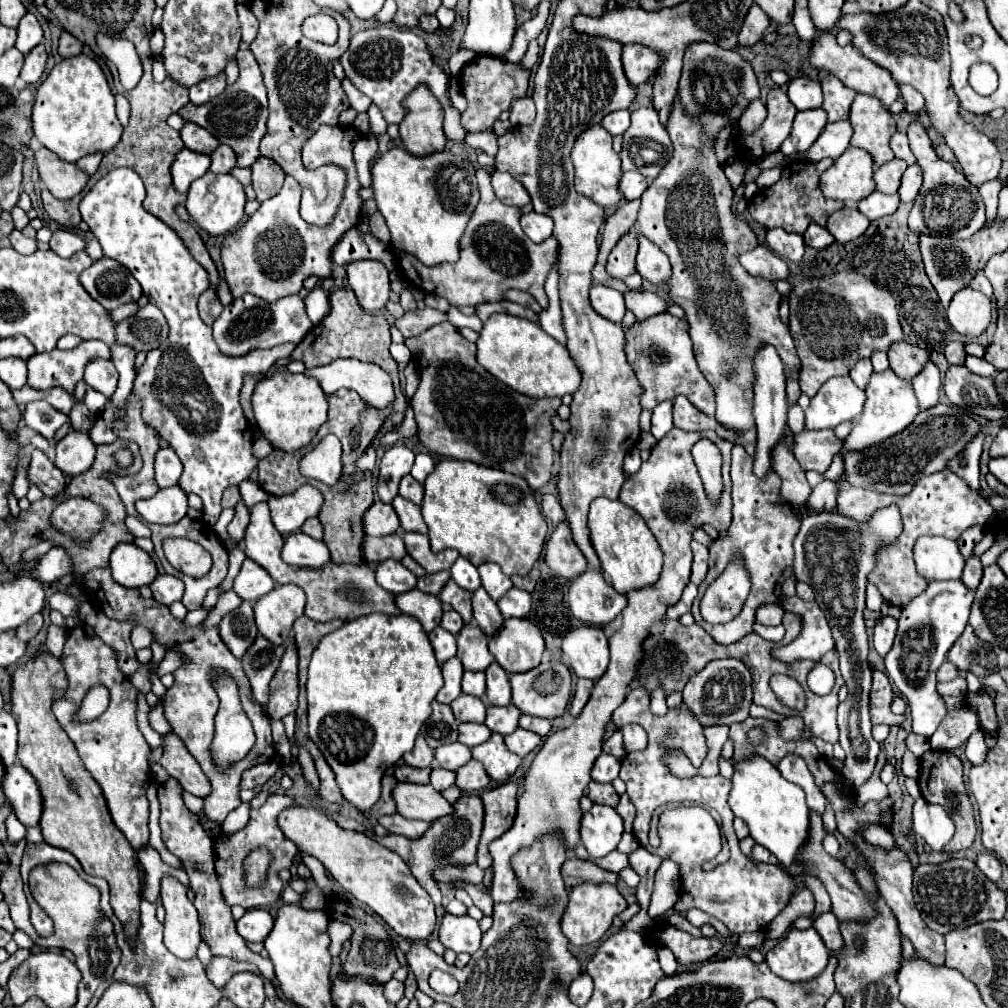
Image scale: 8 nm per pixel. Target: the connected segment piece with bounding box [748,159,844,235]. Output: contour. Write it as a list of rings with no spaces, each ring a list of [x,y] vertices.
[[[822,159],[816,163],[810,161],[790,161],[782,169],[782,177],[778,183],[774,183],[768,189],[760,189],[758,195],[748,203],[748,211],[754,221],[764,225],[766,229],[782,227],[790,233],[804,233],[810,223],[826,225],[828,217],[834,211],[840,211],[844,207],[842,201],[826,199],[820,191],[820,175],[834,163],[834,159]]]

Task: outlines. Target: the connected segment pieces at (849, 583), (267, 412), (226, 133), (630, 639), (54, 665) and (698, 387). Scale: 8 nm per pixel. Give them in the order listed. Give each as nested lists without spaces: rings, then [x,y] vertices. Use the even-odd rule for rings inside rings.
[[[886,507],[876,511],[866,523],[858,523],[838,513],[806,515],[794,539],[794,577],[812,587],[816,603],[826,613],[840,655],[840,671],[848,687],[848,699],[838,705],[838,729],[840,745],[846,751],[842,781],[854,791],[870,779],[880,753],[880,743],[870,735],[872,723],[868,719],[868,687],[872,671],[868,667],[868,635],[862,615],[866,609],[866,575],[874,567],[876,549],[890,541],[894,543],[900,531],[900,511],[890,511],[890,507]]]
[[[282,369],[282,371],[270,373],[266,379],[262,379],[256,385],[252,395],[252,409],[254,409],[260,433],[272,443],[272,447],[292,453],[308,445],[312,437],[318,433],[320,425],[326,421],[328,403],[316,379],[306,375],[294,375]]]
[[[240,51],[236,59],[240,67],[238,81],[226,87],[222,95],[218,95],[216,99],[212,99],[212,103],[206,103],[204,107],[194,107],[192,103],[188,103],[188,107],[180,109],[180,115],[186,121],[192,121],[208,129],[220,143],[232,147],[238,157],[238,167],[250,167],[260,157],[260,141],[266,135],[268,99],[266,99],[266,87],[262,83],[262,73],[254,55],[250,51]]]
[[[672,429],[668,435],[664,435],[656,447],[652,449],[652,455],[638,473],[630,475],[620,491],[620,501],[632,509],[636,509],[648,527],[654,531],[654,537],[660,543],[660,549],[664,553],[664,569],[660,573],[660,579],[650,585],[636,591],[630,591],[628,605],[622,611],[622,627],[610,637],[610,665],[608,671],[602,675],[600,681],[594,683],[592,697],[586,703],[584,711],[574,719],[574,723],[566,729],[560,729],[552,733],[546,743],[542,745],[540,753],[534,757],[528,773],[520,781],[520,797],[518,797],[518,813],[514,817],[512,827],[492,841],[488,845],[488,851],[492,855],[492,887],[490,895],[494,903],[514,903],[524,901],[528,893],[524,887],[516,881],[516,873],[512,871],[512,855],[516,855],[522,847],[532,845],[542,835],[558,833],[566,845],[566,849],[574,849],[580,843],[580,797],[584,795],[588,783],[590,783],[590,769],[598,755],[602,753],[602,741],[606,725],[620,703],[624,703],[626,695],[632,691],[632,685],[636,681],[636,669],[642,663],[644,657],[644,641],[650,637],[650,627],[666,617],[668,607],[676,605],[680,601],[682,589],[690,581],[690,567],[692,567],[692,531],[702,525],[712,525],[716,531],[726,531],[732,523],[732,481],[730,481],[730,451],[732,443],[720,439],[714,431],[702,431],[702,433],[686,433],[682,429]],[[698,439],[710,439],[718,445],[722,453],[722,481],[724,491],[720,493],[718,501],[710,501],[706,497],[702,479],[698,477],[698,469],[694,465],[694,459],[690,455],[692,445]]]
[[[48,651],[34,661],[24,663],[12,679],[12,715],[18,721],[18,761],[36,777],[44,795],[44,813],[40,819],[42,835],[48,845],[70,851],[88,875],[102,877],[110,885],[110,905],[120,919],[126,941],[132,945],[140,929],[140,873],[136,851],[130,843],[112,827],[104,797],[100,795],[98,783],[84,771],[74,743],[68,739],[60,723],[52,713],[54,699],[64,699],[66,675],[62,673],[60,661],[52,659]],[[68,779],[76,779],[78,791],[72,793]]]
[[[662,313],[662,315],[648,317],[644,321],[634,321],[634,325],[624,331],[624,335],[626,335],[624,351],[626,351],[628,363],[638,375],[638,381],[642,387],[640,405],[644,409],[654,409],[664,399],[686,395],[694,407],[698,407],[706,415],[714,415],[714,409],[716,409],[714,391],[696,365],[692,339],[688,335],[688,321],[678,319],[670,313]]]

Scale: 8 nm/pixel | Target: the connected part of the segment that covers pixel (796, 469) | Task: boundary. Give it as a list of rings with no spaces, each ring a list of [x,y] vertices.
[[[780,443],[780,447],[776,447],[776,455],[772,455],[772,467],[784,485],[784,489],[780,489],[780,497],[792,506],[804,505],[812,487],[807,482],[805,471],[786,445]]]

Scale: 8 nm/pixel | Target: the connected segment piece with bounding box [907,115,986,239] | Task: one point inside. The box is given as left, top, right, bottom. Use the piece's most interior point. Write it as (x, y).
(947, 204)

